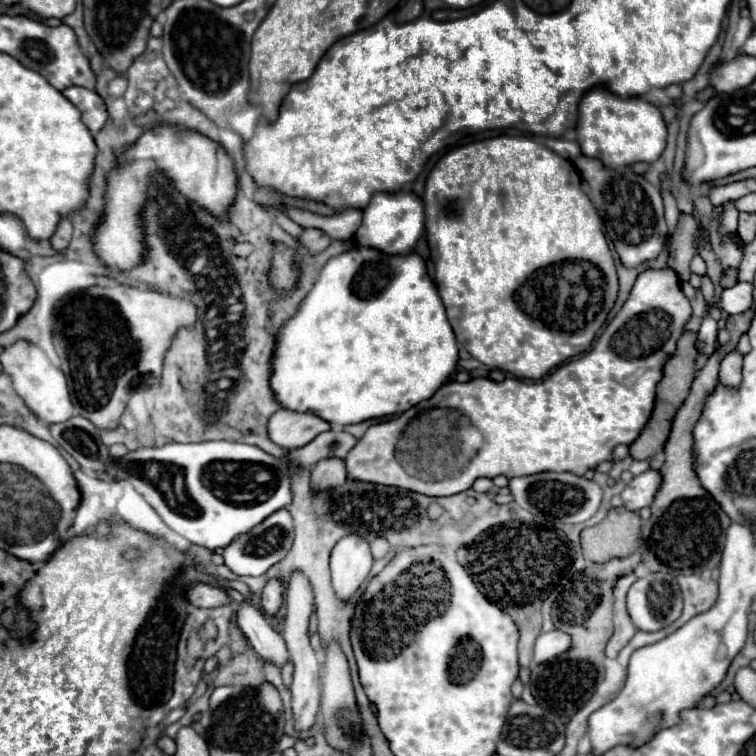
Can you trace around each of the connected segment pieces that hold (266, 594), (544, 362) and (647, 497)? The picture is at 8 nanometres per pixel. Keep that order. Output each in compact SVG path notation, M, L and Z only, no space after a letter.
M274 577L266 583L264 591L262 591L262 611L272 617L276 615L276 611L280 609L280 605L284 603L284 581L280 577Z
M498 135L484 141L474 141L462 147L448 151L430 171L424 189L424 213L426 213L426 239L430 247L430 259L436 271L436 287L442 291L442 303L446 307L448 321L454 329L456 341L480 363L490 369L500 369L516 375L518 379L540 379L550 369L560 365L562 361L588 351L596 331L604 325L618 293L618 277L612 253L608 249L606 237L602 233L602 221L596 213L596 207L581 189L582 179L575 165L552 149L536 143L530 137L510 137Z
M648 469L640 475L636 475L622 491L624 507L630 511L638 511L642 507L648 507L652 503L652 497L656 495L656 489L660 487L660 473L654 469Z

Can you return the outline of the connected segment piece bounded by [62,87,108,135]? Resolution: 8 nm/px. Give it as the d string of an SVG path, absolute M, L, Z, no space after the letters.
M66 87L62 91L62 95L80 109L82 113L82 121L84 125L90 129L92 135L96 135L104 123L106 123L106 105L104 101L100 99L100 95L96 91L90 91L90 89L84 89L84 87Z

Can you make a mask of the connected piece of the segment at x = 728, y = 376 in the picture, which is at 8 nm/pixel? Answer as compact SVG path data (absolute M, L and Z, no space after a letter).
M738 349L730 351L720 363L720 381L724 385L740 385L740 371L742 371L742 355Z

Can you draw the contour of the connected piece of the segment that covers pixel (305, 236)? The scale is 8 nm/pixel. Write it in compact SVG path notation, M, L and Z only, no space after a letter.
M304 229L300 243L302 243L310 253L320 253L320 251L324 251L324 249L332 243L332 239L330 239L326 233L318 231L318 229Z

